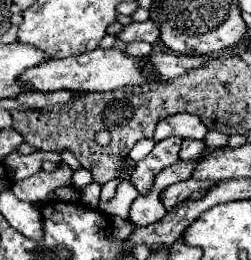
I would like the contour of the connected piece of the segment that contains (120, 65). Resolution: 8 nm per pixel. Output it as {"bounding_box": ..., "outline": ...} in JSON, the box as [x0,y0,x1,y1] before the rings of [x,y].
{"bounding_box":[20,49,150,93],"outline":[[[94,49],[78,57],[66,57],[66,59],[50,59],[36,67],[30,67],[20,75],[22,83],[30,87],[32,91],[50,93],[58,89],[70,89],[70,91],[114,91],[124,85],[142,85],[150,81],[140,73],[140,59],[126,57],[120,49]]]}

